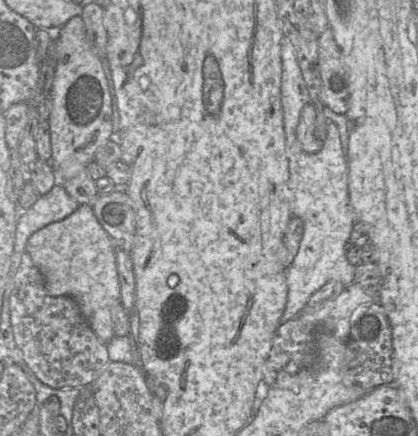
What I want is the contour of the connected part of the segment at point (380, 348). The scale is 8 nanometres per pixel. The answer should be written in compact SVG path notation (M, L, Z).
M379 302L361 304L353 311L350 320L350 332L345 340L344 371L348 371L355 383L365 390L395 385L391 325Z

